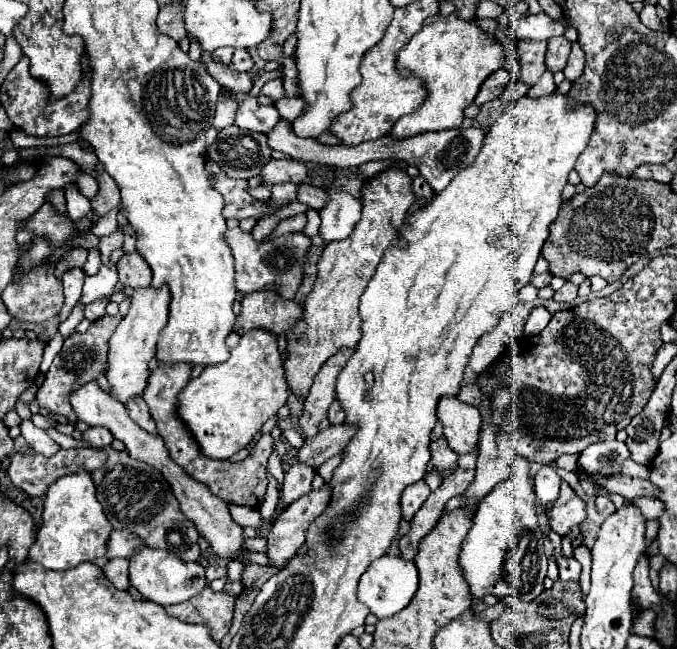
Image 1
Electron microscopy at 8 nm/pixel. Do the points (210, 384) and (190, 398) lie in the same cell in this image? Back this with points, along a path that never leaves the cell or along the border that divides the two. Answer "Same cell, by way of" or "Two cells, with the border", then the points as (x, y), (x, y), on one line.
Same cell, by way of (192, 398)

